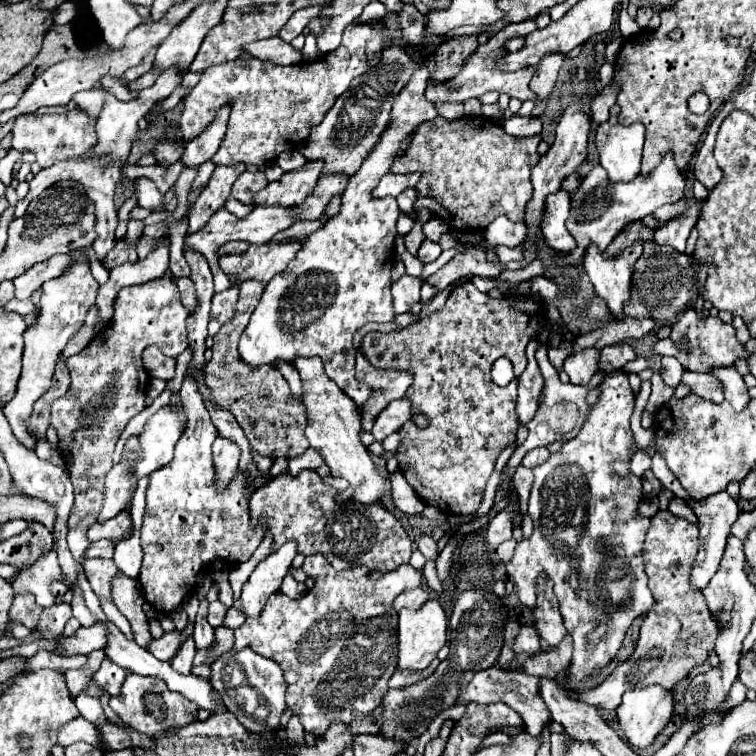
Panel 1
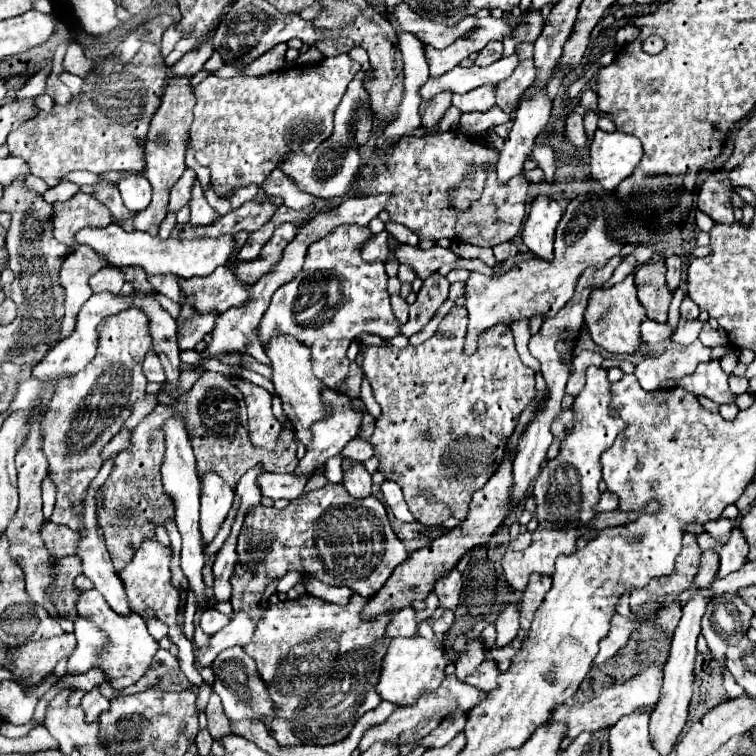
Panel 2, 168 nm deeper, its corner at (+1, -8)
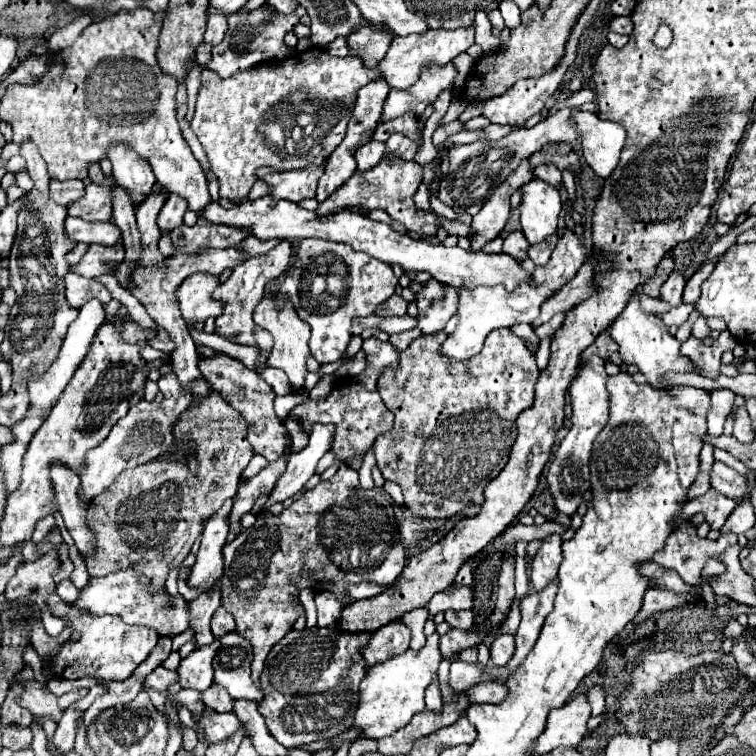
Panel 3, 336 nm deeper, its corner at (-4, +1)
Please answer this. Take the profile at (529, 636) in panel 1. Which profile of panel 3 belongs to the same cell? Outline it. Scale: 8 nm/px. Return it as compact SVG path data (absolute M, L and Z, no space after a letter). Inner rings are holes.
M499 635L489 649L493 665L507 665L509 657L513 657L513 635Z

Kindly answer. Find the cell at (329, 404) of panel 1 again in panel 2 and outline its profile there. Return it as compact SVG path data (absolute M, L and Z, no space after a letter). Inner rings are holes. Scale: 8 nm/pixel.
M276 336L268 344L266 354L272 360L272 382L274 382L276 392L280 394L280 400L282 400L282 406L284 406L284 414L294 422L298 440L304 446L308 446L312 442L310 426L314 422L318 422L318 420L328 418L328 410L324 408L324 402L322 402L322 382L314 376L310 350L302 342L296 342L294 338Z

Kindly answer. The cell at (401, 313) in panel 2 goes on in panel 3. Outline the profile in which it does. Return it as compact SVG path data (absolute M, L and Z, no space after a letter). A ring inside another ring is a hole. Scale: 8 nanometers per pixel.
M393 295L389 297L389 301L381 303L377 309L375 309L375 315L377 317L391 317L391 315L405 315L407 313L407 301L401 297L401 295Z

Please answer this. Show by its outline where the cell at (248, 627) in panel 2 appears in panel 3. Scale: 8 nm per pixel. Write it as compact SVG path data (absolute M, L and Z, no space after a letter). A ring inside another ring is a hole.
M215 639L209 647L205 649L195 649L191 655L181 659L181 665L177 669L177 681L183 689L195 689L195 691L205 691L213 683L213 655L217 653L219 639Z

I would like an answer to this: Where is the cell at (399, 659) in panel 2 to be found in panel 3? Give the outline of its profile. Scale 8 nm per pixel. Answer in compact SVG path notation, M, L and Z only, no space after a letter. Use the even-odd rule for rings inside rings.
M433 633L431 637L427 637L427 643L421 651L407 649L405 653L389 659L389 663L381 663L369 669L359 685L359 703L353 717L353 729L361 731L361 737L381 739L405 727L415 713L425 709L423 693L425 687L435 677L439 663L441 663L439 633Z

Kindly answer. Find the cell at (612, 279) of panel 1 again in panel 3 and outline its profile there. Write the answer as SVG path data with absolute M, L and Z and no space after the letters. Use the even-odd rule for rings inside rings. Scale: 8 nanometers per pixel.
M637 295L631 297L625 311L613 321L613 325L609 327L609 335L619 345L619 355L623 359L623 363L627 367L635 365L639 369L639 373L643 373L647 377L647 383L655 389L667 389L663 385L663 373L667 373L667 371L679 371L679 373L695 371L695 365L687 357L681 355L681 351L679 351L681 343L673 335L669 335L661 317L641 311Z

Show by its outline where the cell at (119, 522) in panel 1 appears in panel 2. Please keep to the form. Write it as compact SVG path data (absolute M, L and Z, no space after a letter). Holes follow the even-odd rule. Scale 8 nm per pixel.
M44 522L42 534L44 534L44 542L46 542L52 558L56 558L56 556L64 558L64 556L76 554L78 544L82 540L82 536L78 532L72 532L66 526L60 526L54 522Z

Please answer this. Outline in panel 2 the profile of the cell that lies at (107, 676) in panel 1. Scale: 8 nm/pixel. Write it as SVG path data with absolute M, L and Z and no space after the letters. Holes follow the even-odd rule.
M94 686L94 688L92 688L90 692L86 692L86 696L82 698L82 708L84 708L84 712L86 712L86 718L88 718L90 722L94 722L94 720L98 720L98 716L100 716L102 712L106 712L106 710L110 708L110 700L102 696L100 686Z

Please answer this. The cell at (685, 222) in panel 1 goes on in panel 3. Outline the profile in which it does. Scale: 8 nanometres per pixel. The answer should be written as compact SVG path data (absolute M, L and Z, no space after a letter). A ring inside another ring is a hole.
M673 271L673 273L671 273L671 277L663 283L661 293L659 293L659 299L661 299L661 301L665 301L665 303L667 303L667 305L671 305L671 307L677 307L677 305L681 303L683 287L685 287L685 277L683 277L683 273Z

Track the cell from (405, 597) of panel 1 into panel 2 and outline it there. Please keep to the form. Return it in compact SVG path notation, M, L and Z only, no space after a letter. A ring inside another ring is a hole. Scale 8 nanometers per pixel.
M412 606L398 610L386 628L386 634L390 638L396 638L400 634L414 634L414 632L416 632L416 610Z

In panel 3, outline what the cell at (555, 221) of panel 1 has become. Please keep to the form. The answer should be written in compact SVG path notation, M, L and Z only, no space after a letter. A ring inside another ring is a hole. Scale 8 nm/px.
M533 177L521 187L521 231L527 241L541 243L557 231L557 219L561 211L559 191L549 183Z

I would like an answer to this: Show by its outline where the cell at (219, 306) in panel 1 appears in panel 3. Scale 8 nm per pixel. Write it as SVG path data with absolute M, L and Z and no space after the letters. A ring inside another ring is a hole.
M163 329L157 331L157 335L149 341L149 345L153 349L157 349L157 351L163 351L163 353L171 353L173 351L173 341L169 341L167 331L163 331Z

